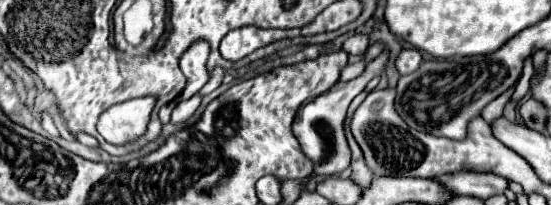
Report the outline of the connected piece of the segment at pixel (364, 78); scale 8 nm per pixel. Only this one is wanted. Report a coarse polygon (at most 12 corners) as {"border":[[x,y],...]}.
{"border":[[389,50],[365,72],[303,104],[293,134],[315,164],[339,174],[351,152],[343,120],[351,100],[385,72]]}

